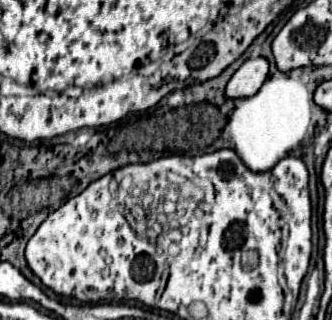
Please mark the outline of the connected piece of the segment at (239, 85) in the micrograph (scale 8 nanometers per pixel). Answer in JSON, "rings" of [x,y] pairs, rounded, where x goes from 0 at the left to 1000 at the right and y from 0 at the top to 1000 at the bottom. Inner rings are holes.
{"rings":[[[795,178],[747,184],[687,253],[681,303],[693,309],[759,303],[789,272],[789,253],[801,253],[801,241],[807,241],[807,191]]]}

